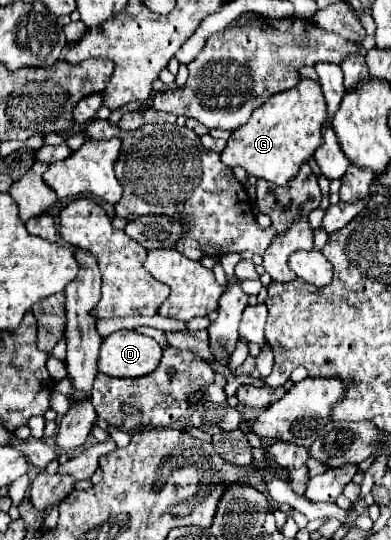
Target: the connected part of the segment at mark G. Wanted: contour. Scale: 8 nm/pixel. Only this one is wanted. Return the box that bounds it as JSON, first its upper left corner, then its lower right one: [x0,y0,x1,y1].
[221,78,327,186]

